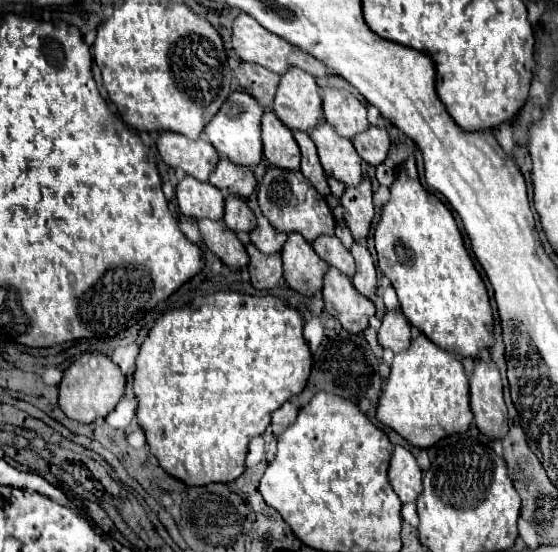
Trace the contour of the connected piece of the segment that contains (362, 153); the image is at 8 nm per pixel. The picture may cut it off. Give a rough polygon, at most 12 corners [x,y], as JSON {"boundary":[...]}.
{"boundary":[[371,127],[353,139],[363,161],[377,167],[391,141],[385,129]]}

